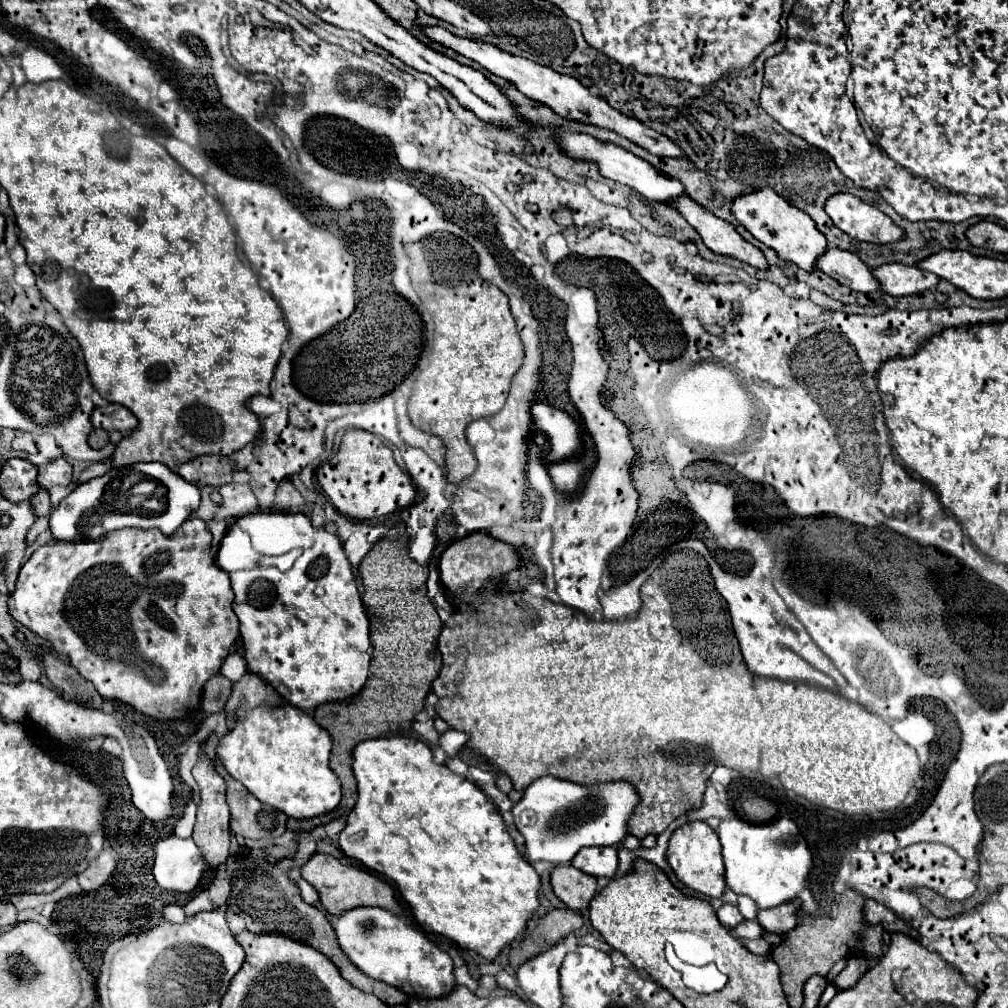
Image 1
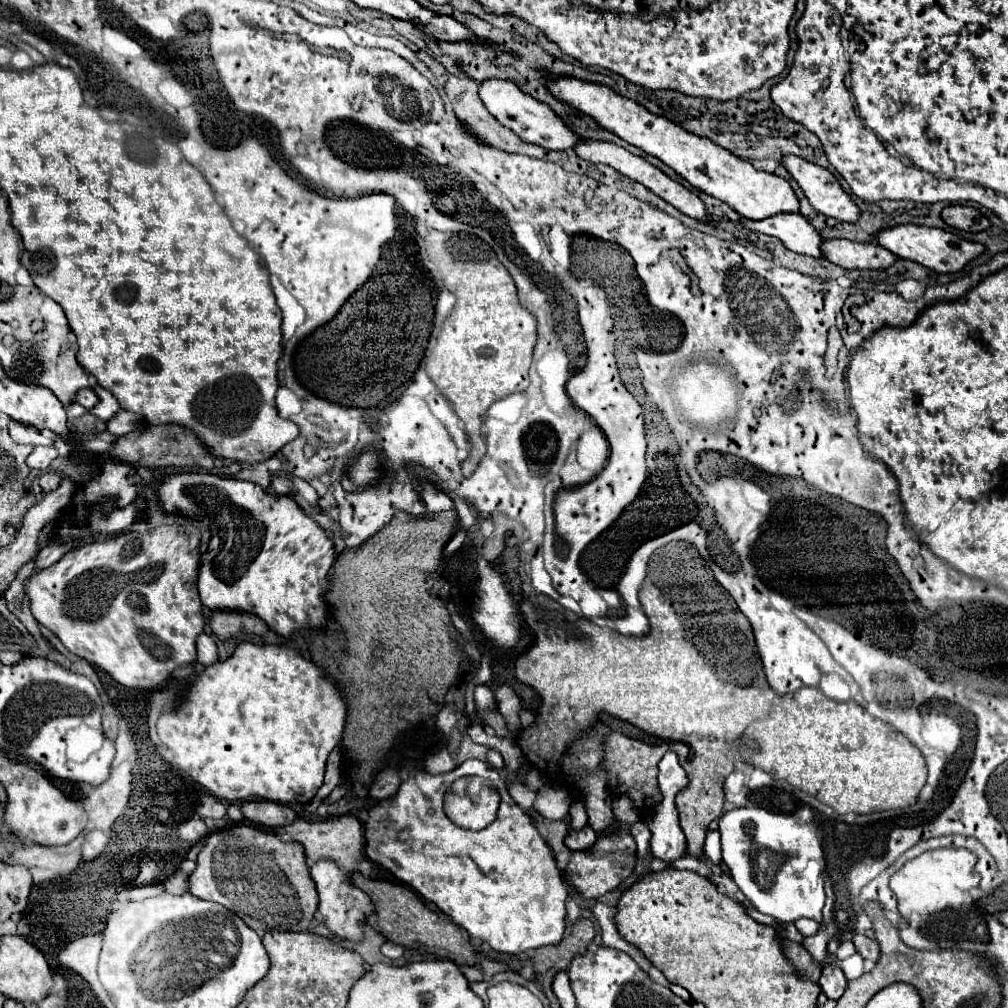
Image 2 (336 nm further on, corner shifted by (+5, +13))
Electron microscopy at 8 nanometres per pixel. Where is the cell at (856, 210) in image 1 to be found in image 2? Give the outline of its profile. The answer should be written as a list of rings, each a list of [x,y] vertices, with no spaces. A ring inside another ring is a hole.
[[[786,155],[784,165],[790,171],[790,175],[798,181],[798,185],[802,187],[804,195],[816,211],[838,221],[854,223],[858,219],[858,205],[844,193],[844,189],[828,169],[808,163],[794,155]]]

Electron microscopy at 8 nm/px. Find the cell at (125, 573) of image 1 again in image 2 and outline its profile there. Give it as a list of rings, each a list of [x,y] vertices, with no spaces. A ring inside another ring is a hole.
[[[162,525],[156,529],[150,529],[146,533],[138,533],[138,531],[126,531],[118,537],[110,537],[110,539],[100,539],[100,541],[92,541],[86,543],[78,549],[68,551],[58,563],[54,563],[54,567],[46,567],[46,571],[38,571],[34,569],[34,573],[28,577],[28,581],[24,583],[24,591],[26,597],[30,599],[30,611],[36,617],[38,623],[42,623],[44,627],[48,627],[62,643],[64,647],[86,659],[92,667],[98,667],[102,671],[106,671],[116,683],[130,687],[130,689],[156,689],[162,687],[172,671],[180,665],[188,665],[196,661],[196,637],[200,633],[204,633],[204,613],[202,613],[202,603],[200,603],[200,595],[198,595],[198,587],[196,587],[196,579],[198,579],[198,569],[200,569],[200,551],[198,551],[198,531],[186,525]]]

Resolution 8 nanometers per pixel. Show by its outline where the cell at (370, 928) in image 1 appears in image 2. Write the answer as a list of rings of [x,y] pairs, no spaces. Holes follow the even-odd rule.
[[[386,941],[382,945],[382,955],[388,957],[388,959],[398,959],[398,957],[402,957],[402,953],[404,953],[404,947],[400,947],[400,945],[392,943],[392,941]]]

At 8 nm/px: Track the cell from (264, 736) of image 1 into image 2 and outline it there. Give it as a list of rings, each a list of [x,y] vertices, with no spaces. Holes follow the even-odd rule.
[[[242,643],[226,661],[218,661],[212,667],[206,667],[196,677],[196,681],[190,685],[190,689],[186,693],[184,705],[178,711],[162,713],[162,717],[158,719],[158,735],[160,735],[162,743],[172,751],[174,765],[180,769],[188,769],[186,773],[196,783],[206,787],[220,801],[240,803],[240,801],[248,801],[248,799],[258,797],[258,799],[268,799],[268,801],[276,801],[276,803],[300,803],[300,805],[304,805],[304,803],[312,801],[318,787],[322,785],[324,769],[326,769],[326,757],[342,739],[344,715],[346,715],[346,703],[340,699],[338,689],[332,685],[332,681],[314,663],[306,661],[304,657],[300,657],[296,651],[292,651],[288,647],[274,647],[274,645],[262,645],[260,647],[254,643]]]

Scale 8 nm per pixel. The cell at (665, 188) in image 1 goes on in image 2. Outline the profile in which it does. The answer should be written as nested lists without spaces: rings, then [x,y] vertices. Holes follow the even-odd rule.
[[[488,79],[486,83],[482,83],[480,87],[480,99],[486,105],[486,109],[508,129],[512,129],[522,141],[526,143],[534,143],[540,145],[548,151],[568,151],[574,149],[578,143],[584,143],[586,139],[582,139],[580,135],[574,135],[574,131],[570,131],[570,127],[566,127],[566,123],[562,121],[562,117],[556,115],[556,111],[526,95],[524,91],[520,91],[514,83],[510,81],[502,81],[502,79]]]

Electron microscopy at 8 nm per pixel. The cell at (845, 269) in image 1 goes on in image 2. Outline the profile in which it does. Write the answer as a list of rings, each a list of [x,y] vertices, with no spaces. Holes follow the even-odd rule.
[[[782,213],[762,221],[742,219],[742,223],[750,231],[778,237],[790,251],[796,251],[800,255],[808,255],[814,259],[824,259],[820,249],[820,243],[824,241],[824,237],[818,235],[818,231],[814,231],[814,227],[810,227],[810,223],[800,213]]]

